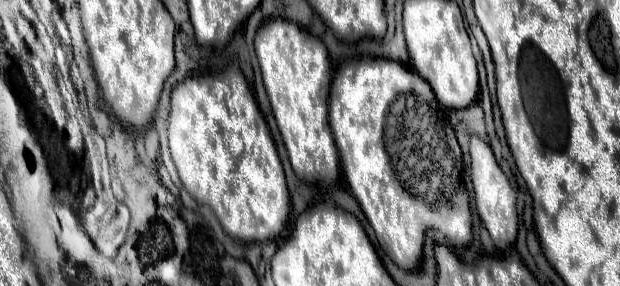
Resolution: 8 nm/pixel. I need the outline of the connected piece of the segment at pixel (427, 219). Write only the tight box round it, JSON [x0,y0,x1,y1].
[330,56,472,270]

